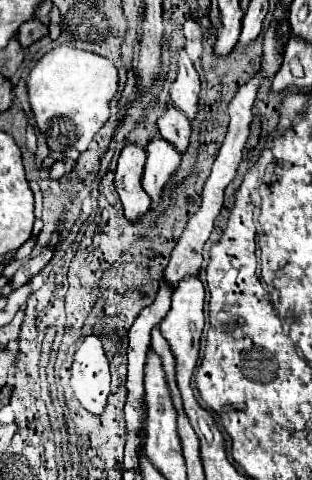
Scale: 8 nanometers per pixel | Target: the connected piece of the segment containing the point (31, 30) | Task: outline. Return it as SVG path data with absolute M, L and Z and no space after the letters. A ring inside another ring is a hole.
M33 17L33 19L25 21L25 23L19 27L17 39L19 39L21 47L29 47L31 43L35 43L37 39L41 39L41 37L45 37L45 35L47 35L47 27L45 27L37 17Z

